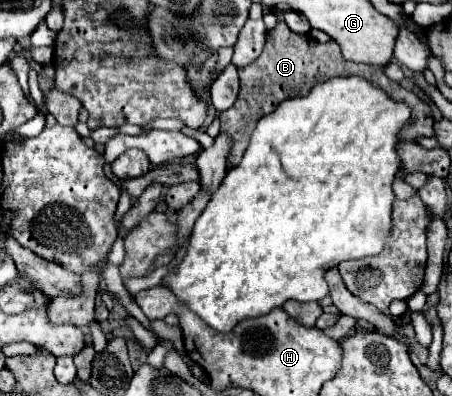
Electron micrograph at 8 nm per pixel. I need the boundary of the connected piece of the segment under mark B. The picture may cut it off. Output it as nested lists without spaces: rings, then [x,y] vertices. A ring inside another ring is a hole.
[[[278,23],[278,27],[270,33],[262,55],[254,63],[250,63],[248,67],[238,69],[238,75],[240,75],[240,95],[238,95],[236,103],[228,111],[220,113],[222,131],[226,131],[234,141],[234,147],[230,151],[230,157],[228,157],[228,167],[236,167],[240,163],[240,159],[242,159],[242,155],[246,151],[246,145],[250,141],[250,133],[254,131],[254,125],[264,115],[274,111],[284,99],[290,99],[290,89],[298,91],[300,95],[306,95],[312,89],[312,85],[322,83],[322,81],[326,81],[330,77],[336,77],[336,75],[338,77],[358,75],[358,77],[370,81],[376,87],[382,87],[382,91],[386,91],[390,99],[404,101],[406,105],[410,105],[412,117],[410,117],[410,123],[402,129],[402,133],[398,133],[400,139],[414,141],[418,135],[426,135],[426,137],[434,135],[430,107],[424,101],[420,101],[414,93],[406,91],[396,81],[388,79],[382,69],[376,69],[376,67],[370,67],[370,65],[364,65],[364,63],[344,61],[342,53],[340,53],[340,47],[334,41],[322,45],[316,39],[312,39],[310,35],[292,33],[286,23]]]

